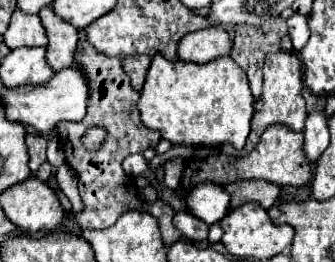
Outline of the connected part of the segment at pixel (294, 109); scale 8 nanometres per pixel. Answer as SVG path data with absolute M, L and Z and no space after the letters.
M283 51L269 53L265 57L263 77L265 77L265 81L263 81L263 95L261 95L261 99L255 105L255 115L251 119L251 133L247 137L245 147L241 151L233 151L233 155L245 157L247 153L251 153L255 149L261 133L269 125L281 123L281 125L291 127L293 131L303 131L307 109L305 109L305 99L301 95L301 91L303 91L303 75L301 75L301 61L299 61L299 57L295 53L283 53Z

